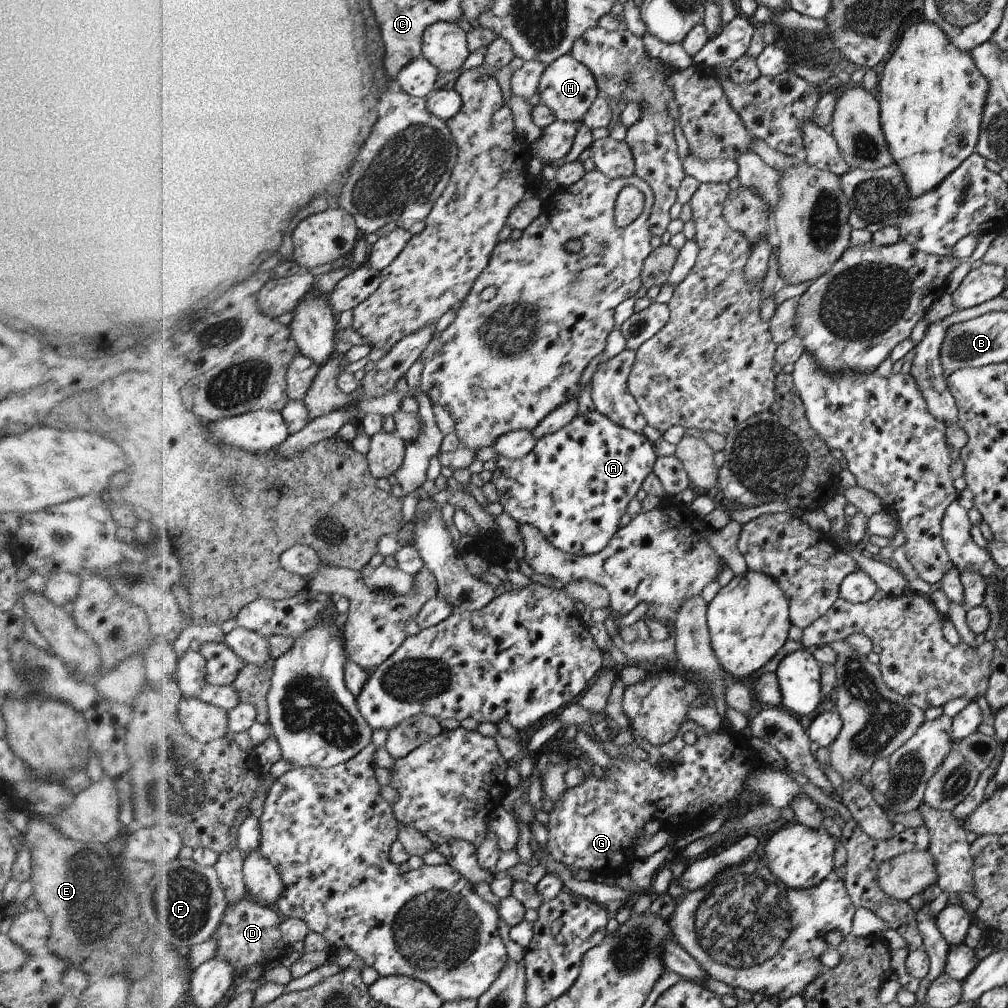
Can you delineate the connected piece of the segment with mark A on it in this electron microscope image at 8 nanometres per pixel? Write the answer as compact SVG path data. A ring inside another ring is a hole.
M595 410L584 416L574 417L572 422L554 434L538 439L524 458L497 458L491 482L497 488L503 512L514 518L519 525L534 525L541 529L546 540L557 549L574 556L586 556L600 552L616 534L628 502L636 496L642 482L652 472L654 460L654 446L643 434L634 434L630 429L624 430L624 427L614 424L609 417Z

